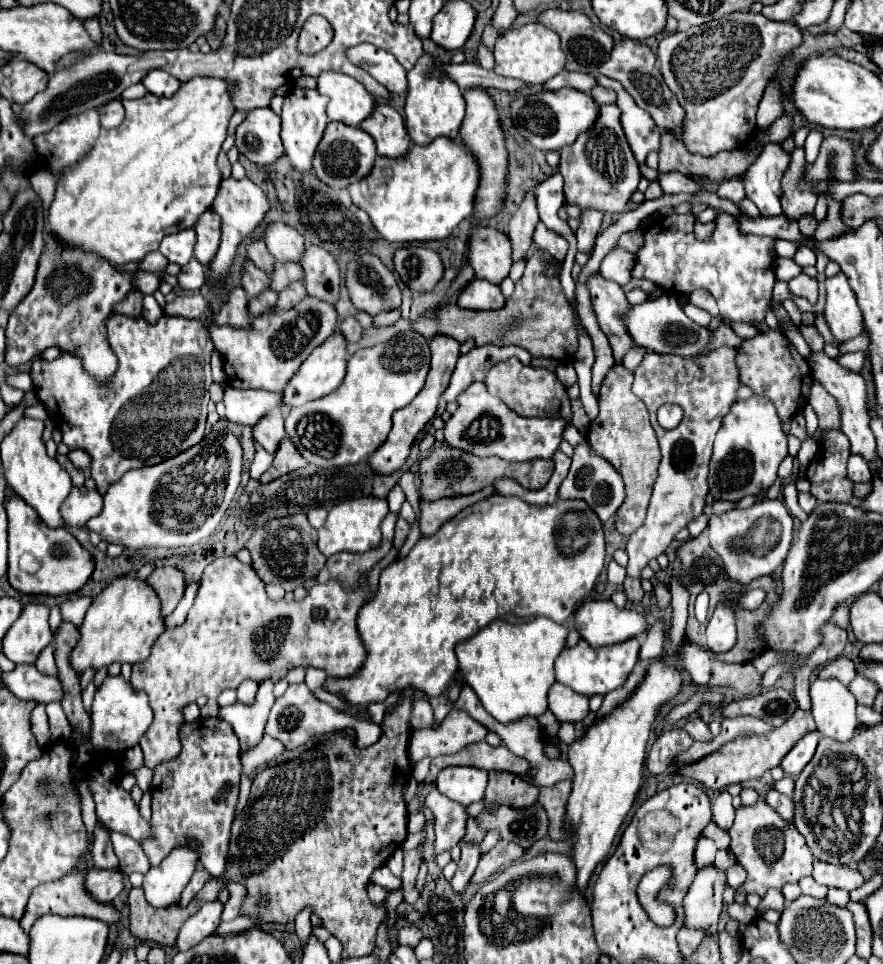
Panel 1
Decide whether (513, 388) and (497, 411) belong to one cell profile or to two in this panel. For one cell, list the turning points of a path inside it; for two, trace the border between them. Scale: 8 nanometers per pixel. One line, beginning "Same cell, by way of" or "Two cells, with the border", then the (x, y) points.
Two cells, with the border (484, 381), (488, 391), (493, 396), (499, 398), (499, 400), (502, 400), (519, 416), (527, 418), (560, 418), (568, 421)

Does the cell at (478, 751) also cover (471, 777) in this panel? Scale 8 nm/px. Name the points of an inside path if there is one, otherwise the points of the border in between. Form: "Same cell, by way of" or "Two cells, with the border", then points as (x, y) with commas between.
Two cells, with the border (435, 785), (439, 772), (441, 772), (443, 768), (448, 768), (449, 766), (472, 766), (475, 768), (480, 768), (488, 771)

